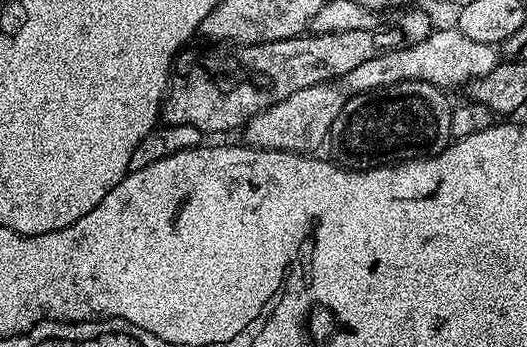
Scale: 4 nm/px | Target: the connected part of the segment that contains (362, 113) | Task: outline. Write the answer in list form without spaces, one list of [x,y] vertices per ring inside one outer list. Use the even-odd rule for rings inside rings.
[[[406,80],[386,90],[344,99],[341,114],[337,114],[337,122],[331,127],[330,155],[342,167],[364,172],[441,154],[452,143],[449,118],[453,104],[447,101],[447,96],[444,89],[429,82]]]

